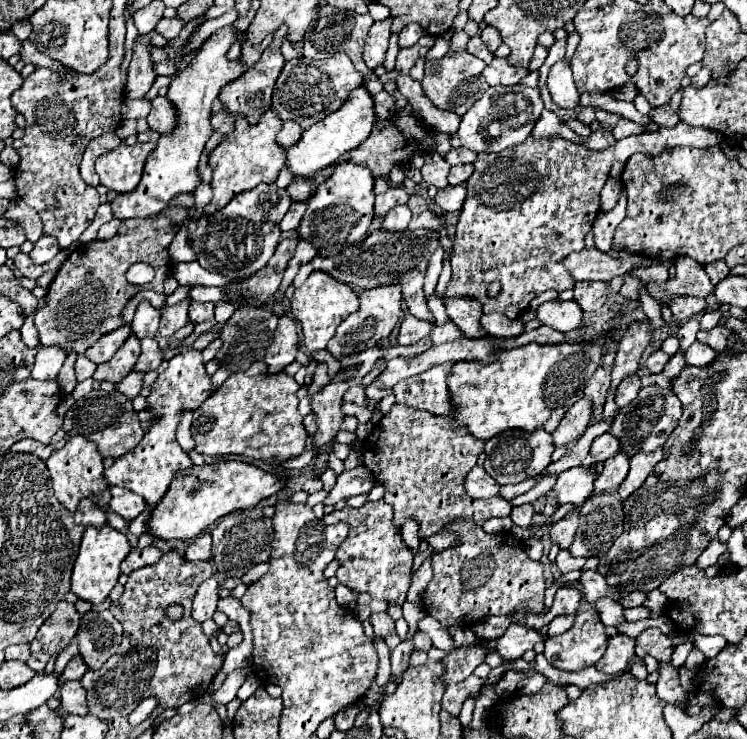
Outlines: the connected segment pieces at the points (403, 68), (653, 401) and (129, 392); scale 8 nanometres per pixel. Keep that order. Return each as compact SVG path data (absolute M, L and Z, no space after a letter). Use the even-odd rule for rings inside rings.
M415 44L415 46L411 46L411 48L401 48L399 50L399 56L397 56L397 60L395 60L395 70L399 72L399 74L409 74L409 70L413 68L413 64L417 62L417 58L419 58L419 44Z
M647 386L647 388L641 388L633 404L619 410L619 414L613 418L609 426L609 432L613 432L617 440L621 440L621 452L625 452L631 458L637 452L653 452L659 446L663 446L669 434L673 432L673 428L677 426L679 418L681 418L681 402L673 394L673 390L671 388L661 390L657 386Z
M131 370L123 380L119 380L117 384L115 384L115 388L119 390L119 392L123 392L125 396L129 396L129 398L135 398L139 392L141 392L141 388L143 388L143 372L137 372L137 370Z

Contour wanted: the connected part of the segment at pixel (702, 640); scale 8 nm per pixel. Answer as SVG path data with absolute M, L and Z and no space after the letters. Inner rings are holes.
M689 630L689 636L693 638L693 646L699 648L707 658L713 658L715 654L719 654L719 650L727 644L723 636L703 636L697 630Z

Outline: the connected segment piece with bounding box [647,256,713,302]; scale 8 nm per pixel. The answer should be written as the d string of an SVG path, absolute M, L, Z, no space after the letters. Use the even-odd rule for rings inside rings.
M681 256L681 258L677 258L677 276L675 278L671 278L663 284L651 284L649 282L647 288L655 300L665 302L667 294L671 294L671 296L691 294L691 296L705 298L711 294L713 284L711 284L705 268L701 264L697 264L693 258Z

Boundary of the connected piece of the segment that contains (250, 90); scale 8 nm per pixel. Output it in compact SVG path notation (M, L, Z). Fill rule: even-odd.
M281 26L281 30L275 32L273 42L261 54L261 60L253 68L249 68L247 72L243 72L239 78L235 78L233 82L229 82L221 90L219 100L227 108L227 114L231 114L231 116L239 116L241 114L241 116L245 116L249 120L249 124L257 124L261 120L261 116L271 108L271 92L273 92L275 80L277 80L277 76L279 76L279 72L281 72L281 68L285 64L285 58L281 56L281 50L279 50L285 34L287 34L287 28Z

